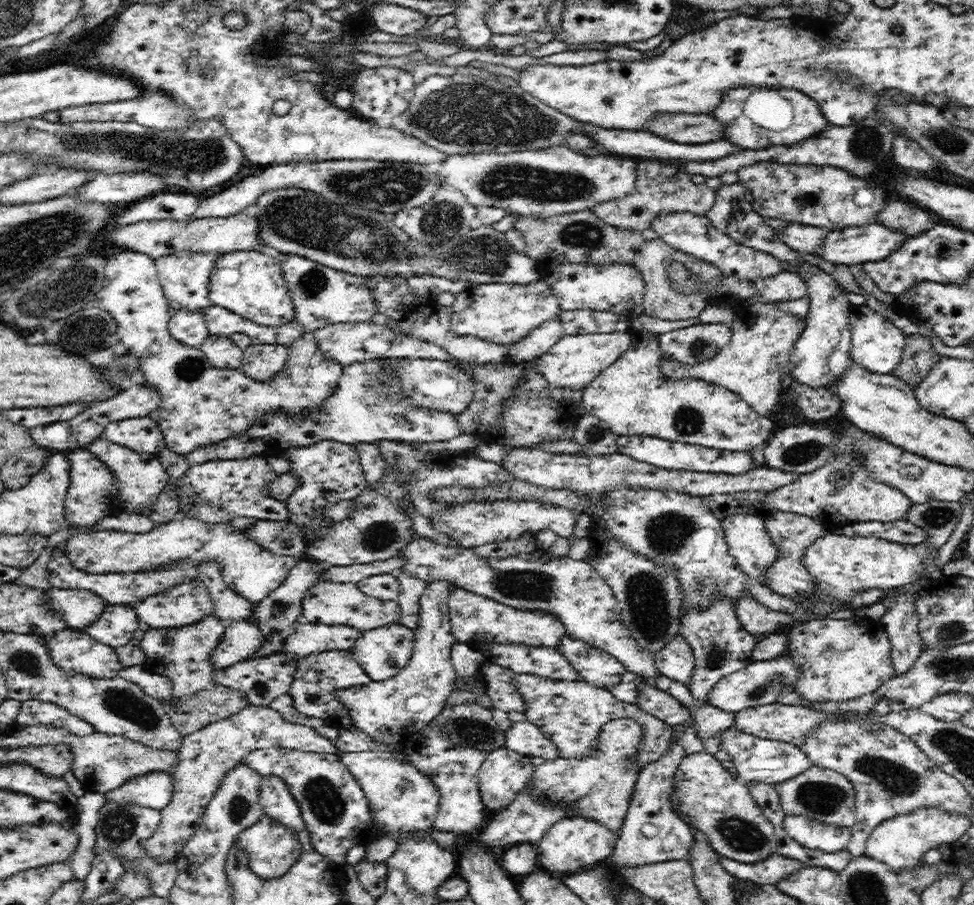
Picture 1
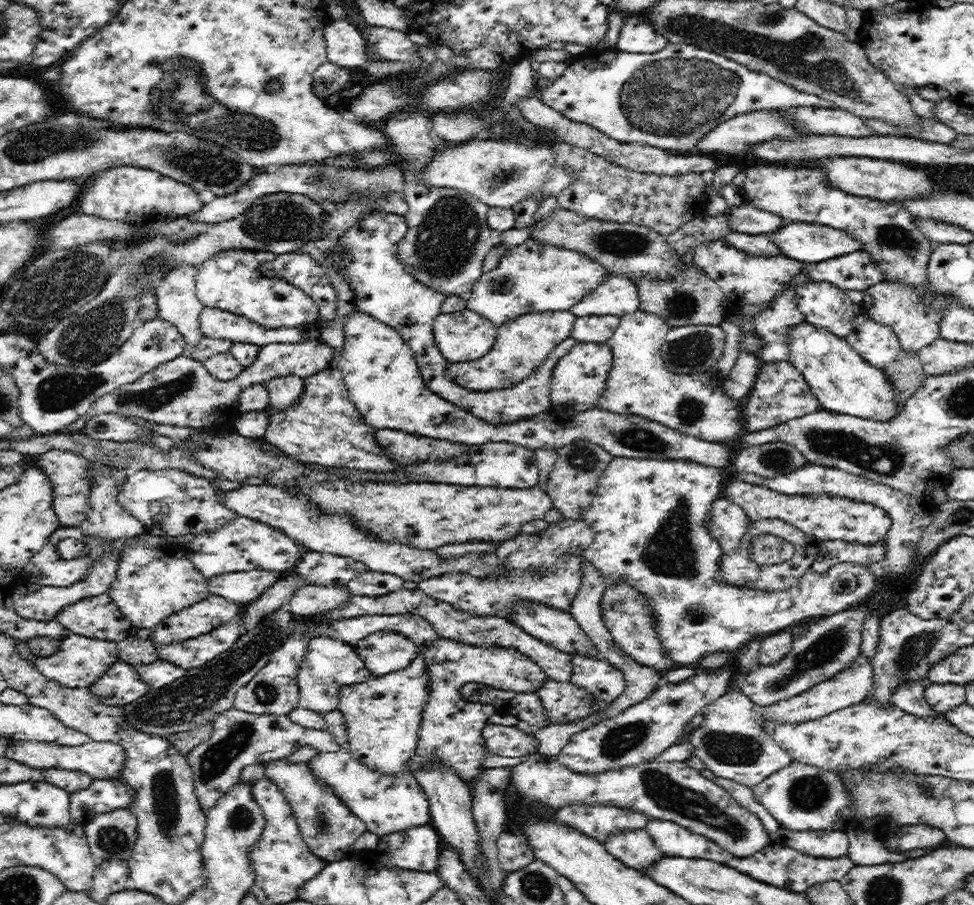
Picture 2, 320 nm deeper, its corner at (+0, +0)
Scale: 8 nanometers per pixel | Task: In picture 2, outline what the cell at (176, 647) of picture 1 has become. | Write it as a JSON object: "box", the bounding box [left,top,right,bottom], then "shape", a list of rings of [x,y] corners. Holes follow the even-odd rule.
{"box":[150,595,240,648],"shape":[[[212,595],[204,602],[165,618],[152,629],[150,641],[158,648],[198,638],[228,622],[239,609],[240,605],[225,600],[222,596]]]}

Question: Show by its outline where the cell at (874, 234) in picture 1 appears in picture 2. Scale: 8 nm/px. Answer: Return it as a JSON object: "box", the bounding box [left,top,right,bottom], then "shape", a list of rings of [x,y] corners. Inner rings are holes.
{"box":[771,224,864,264],"shape":[[[790,224],[783,226],[771,237],[788,258],[818,264],[857,253],[864,249],[863,242],[845,230],[816,224]]]}

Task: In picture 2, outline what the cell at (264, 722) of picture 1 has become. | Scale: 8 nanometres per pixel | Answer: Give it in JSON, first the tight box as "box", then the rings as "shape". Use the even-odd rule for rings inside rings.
{"box":[187,707,338,816],"shape":[[[236,707],[221,712],[214,723],[214,730],[208,740],[194,746],[187,755],[193,770],[192,789],[200,811],[205,816],[212,810],[221,794],[228,792],[241,779],[246,766],[262,765],[278,758],[289,758],[296,749],[310,745],[319,752],[338,750],[338,741],[324,730],[306,728],[290,720],[288,715],[252,714]]]}

